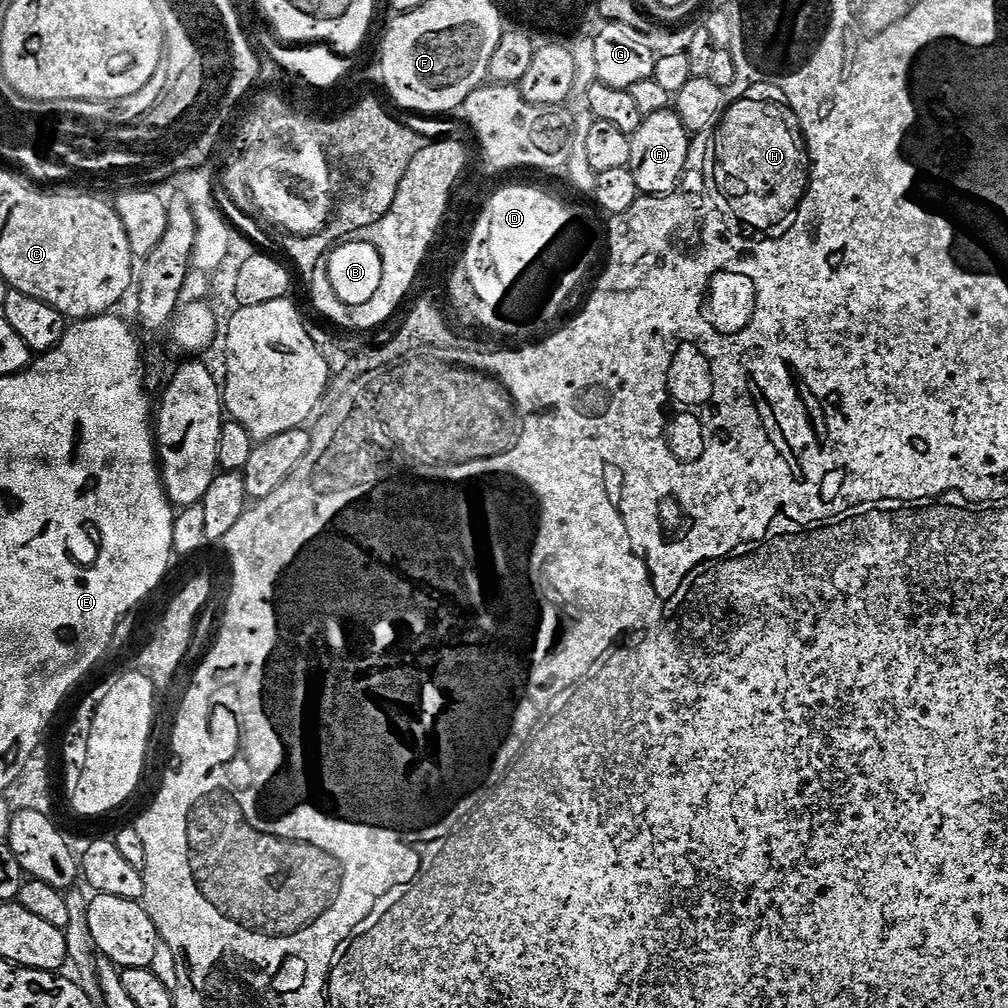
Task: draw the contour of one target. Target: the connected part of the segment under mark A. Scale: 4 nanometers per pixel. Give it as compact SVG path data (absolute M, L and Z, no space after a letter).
M674 110L645 116L642 126L638 126L638 130L632 135L630 150L630 169L640 194L666 196L681 187L680 175L688 164L688 140L690 134L682 118Z

